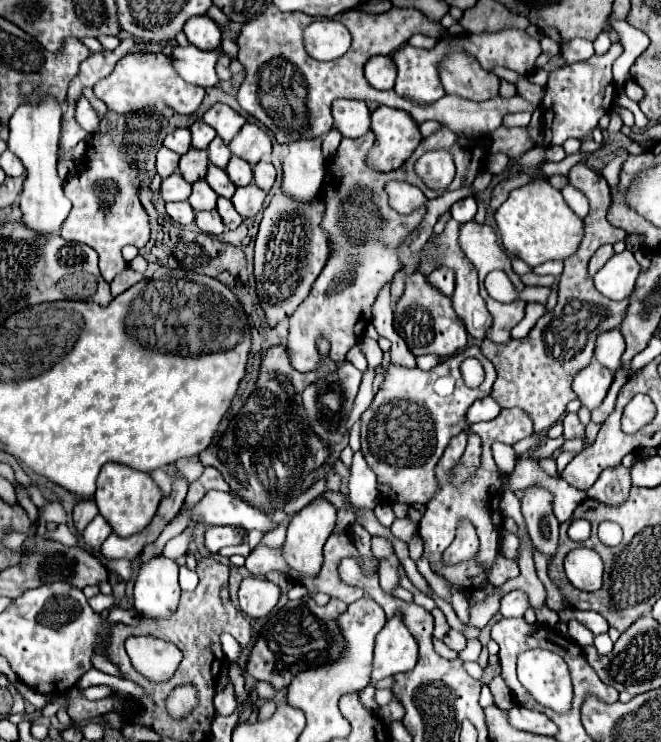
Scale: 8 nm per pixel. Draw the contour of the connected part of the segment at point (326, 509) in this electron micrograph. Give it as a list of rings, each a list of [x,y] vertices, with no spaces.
[[[316,498],[314,502],[310,502],[306,508],[302,508],[298,512],[298,516],[291,522],[290,531],[286,534],[283,545],[282,556],[284,556],[286,564],[300,578],[318,576],[318,572],[322,568],[322,548],[324,548],[330,532],[334,530],[334,522],[336,522],[336,508],[324,498]]]

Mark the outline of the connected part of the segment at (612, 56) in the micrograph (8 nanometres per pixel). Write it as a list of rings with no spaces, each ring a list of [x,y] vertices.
[[[612,44],[604,56],[592,56],[584,62],[574,62],[560,66],[550,74],[542,100],[544,116],[544,146],[564,144],[566,138],[584,138],[590,130],[598,126],[598,120],[610,112],[614,102],[614,80],[612,64],[622,54],[622,46]]]

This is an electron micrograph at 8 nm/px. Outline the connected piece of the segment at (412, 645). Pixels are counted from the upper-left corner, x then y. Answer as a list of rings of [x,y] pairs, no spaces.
[[[394,616],[386,622],[382,632],[376,636],[374,648],[374,672],[370,682],[376,684],[386,676],[412,670],[418,660],[418,644],[406,630],[402,618]]]

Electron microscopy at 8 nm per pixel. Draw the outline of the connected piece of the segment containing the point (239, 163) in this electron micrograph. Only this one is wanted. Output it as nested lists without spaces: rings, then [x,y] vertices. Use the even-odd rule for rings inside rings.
[[[238,156],[230,158],[226,172],[236,186],[248,186],[252,182],[252,166],[246,160],[240,160]]]

